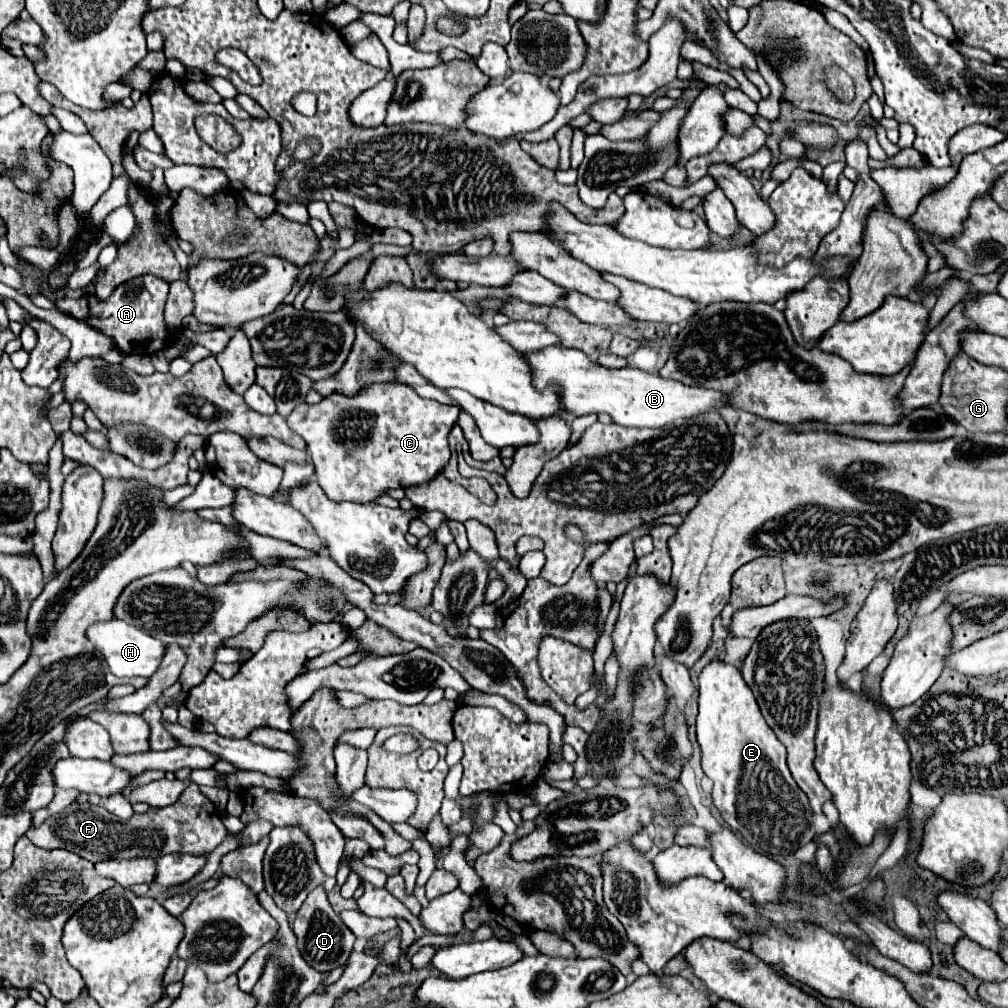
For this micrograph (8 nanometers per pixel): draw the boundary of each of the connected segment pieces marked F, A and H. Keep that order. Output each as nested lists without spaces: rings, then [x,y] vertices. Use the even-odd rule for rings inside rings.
[[[190,786],[184,790],[182,798],[174,802],[174,806],[166,808],[150,808],[144,814],[134,814],[130,820],[114,818],[102,806],[92,806],[88,802],[74,802],[66,810],[50,816],[38,828],[30,828],[26,836],[30,842],[42,850],[68,850],[90,862],[102,862],[112,858],[140,858],[152,856],[160,858],[170,852],[188,852],[188,854],[208,854],[212,852],[226,836],[226,828],[216,814],[210,814],[214,804],[198,790],[198,786]],[[186,832],[194,834],[196,840],[188,842]]]
[[[146,274],[120,284],[108,300],[100,300],[94,294],[84,296],[80,300],[62,298],[56,302],[56,308],[66,316],[76,318],[78,322],[86,322],[94,330],[102,332],[106,338],[112,340],[114,348],[120,350],[122,354],[138,354],[138,352],[154,354],[156,350],[162,350],[168,340],[168,328],[164,320],[166,298],[168,298],[168,282],[158,276]]]
[[[116,618],[110,622],[98,622],[98,624],[90,626],[88,638],[104,654],[104,658],[110,666],[110,672],[118,678],[136,678],[136,676],[150,678],[160,668],[160,662],[168,648],[164,642],[152,638],[148,632],[144,632],[132,624],[126,624],[122,620],[116,620]]]

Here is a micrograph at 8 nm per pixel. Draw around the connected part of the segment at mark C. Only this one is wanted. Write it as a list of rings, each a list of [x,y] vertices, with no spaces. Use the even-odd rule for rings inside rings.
[[[398,382],[394,386],[366,386],[366,390],[360,390],[354,398],[332,394],[314,406],[302,402],[288,416],[288,426],[304,438],[308,454],[316,466],[318,484],[330,500],[368,504],[380,498],[386,490],[394,490],[398,486],[418,486],[424,484],[426,478],[440,474],[444,464],[450,460],[448,432],[458,414],[460,410],[456,406],[420,398],[410,386]]]

